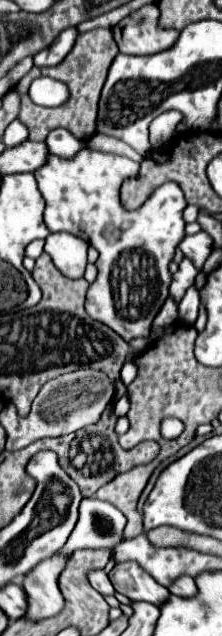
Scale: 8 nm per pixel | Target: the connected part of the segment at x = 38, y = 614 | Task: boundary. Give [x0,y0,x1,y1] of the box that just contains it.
[22,554,70,620]

